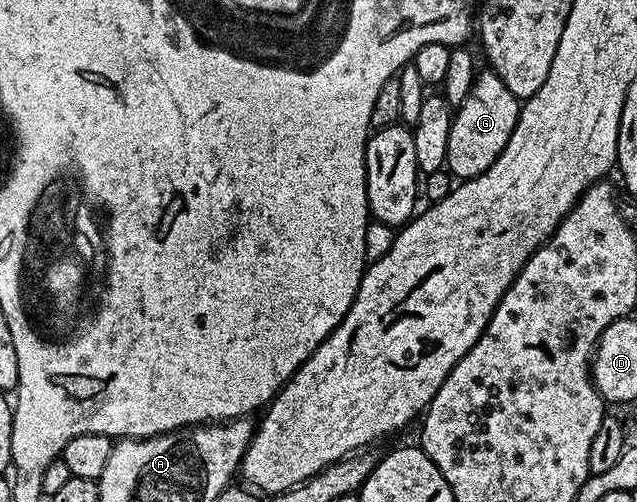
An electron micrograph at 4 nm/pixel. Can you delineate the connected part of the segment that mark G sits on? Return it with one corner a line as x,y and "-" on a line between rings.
491,71
477,72
470,95
455,110
452,118
446,162
447,172
452,172
456,179
482,175
482,171
486,171
490,167
490,163
494,163
494,159
498,159
498,155
502,155
502,147
506,147
506,143
510,143
510,135
520,118
521,104
521,98
512,94
510,87
506,87
506,83
502,83
499,75

